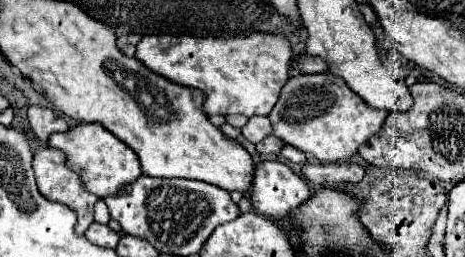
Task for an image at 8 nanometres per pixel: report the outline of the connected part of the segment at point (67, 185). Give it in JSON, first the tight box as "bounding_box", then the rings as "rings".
{"bounding_box":[33,147,97,233],"rings":[[[41,147],[41,149],[35,151],[33,169],[35,169],[37,187],[39,187],[41,195],[47,197],[47,199],[51,199],[51,201],[59,201],[59,203],[65,203],[65,205],[69,205],[71,209],[75,209],[75,213],[77,213],[77,217],[79,217],[75,229],[77,229],[77,233],[85,233],[87,227],[93,223],[93,205],[95,205],[97,197],[83,187],[83,181],[77,177],[77,171],[71,169],[71,167],[65,163],[65,153],[61,153],[59,149]]]}

